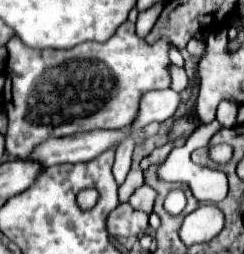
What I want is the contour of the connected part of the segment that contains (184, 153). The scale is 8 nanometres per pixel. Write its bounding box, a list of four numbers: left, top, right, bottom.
[157,121,228,203]

